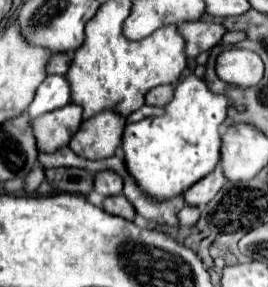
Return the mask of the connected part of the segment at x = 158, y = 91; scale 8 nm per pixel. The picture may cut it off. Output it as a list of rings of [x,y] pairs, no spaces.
[[[158,86],[158,88],[154,88],[154,90],[148,92],[146,104],[148,106],[160,106],[160,108],[164,108],[172,100],[172,94],[174,94],[174,86]]]

